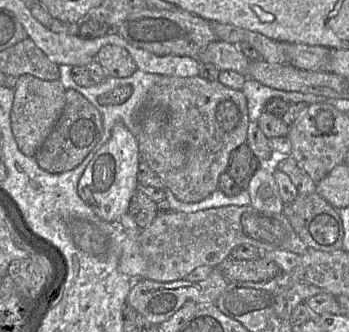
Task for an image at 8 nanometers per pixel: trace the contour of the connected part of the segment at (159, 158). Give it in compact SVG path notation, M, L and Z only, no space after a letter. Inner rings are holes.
M163 76L149 90L144 102L140 105L137 112L132 116L131 132L138 141L138 146L141 151L140 162L141 157L143 159L147 159L152 166L152 170L158 174L164 185L172 191L178 200L185 203L196 203L204 200L212 192L218 189L219 176L222 173L226 173L227 165L232 152L246 142L249 122L247 100L242 90L234 90L224 86L218 81L209 81L199 76Z

